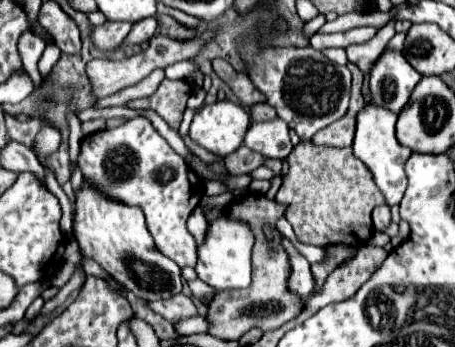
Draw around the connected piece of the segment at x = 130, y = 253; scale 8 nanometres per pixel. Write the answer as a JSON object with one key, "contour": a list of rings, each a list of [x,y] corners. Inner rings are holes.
{"contour":[[[83,178],[79,192],[75,192],[75,220],[73,220],[73,236],[79,244],[81,260],[71,280],[59,290],[59,294],[47,300],[39,312],[39,316],[47,316],[57,310],[75,290],[85,284],[83,262],[95,260],[109,276],[113,276],[123,288],[133,292],[141,300],[159,300],[171,298],[171,294],[181,292],[181,270],[175,262],[165,258],[155,250],[151,242],[151,234],[147,234],[147,224],[143,210],[139,206],[127,206],[119,200],[103,194],[91,180]]]}

